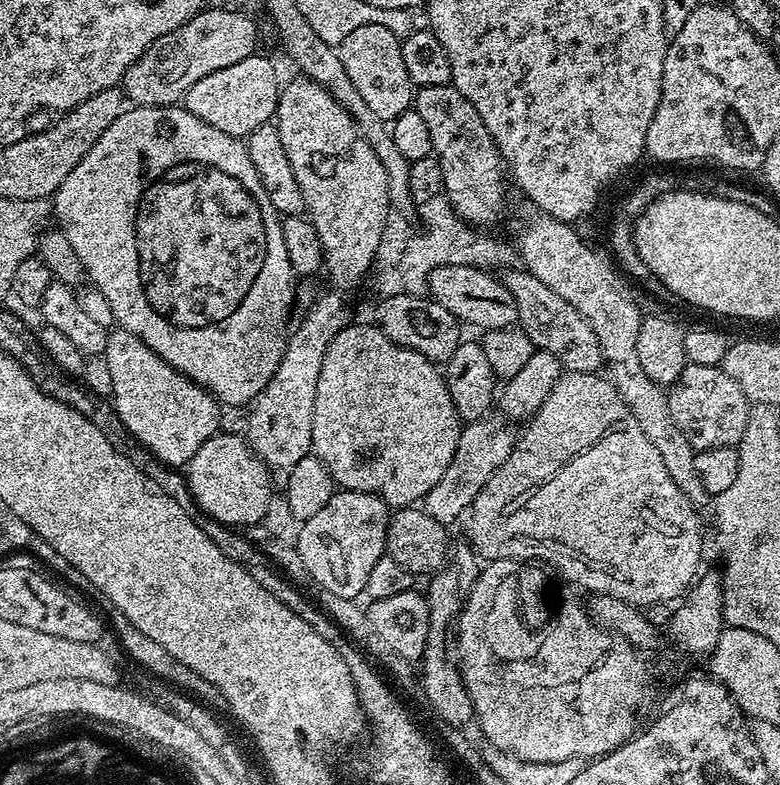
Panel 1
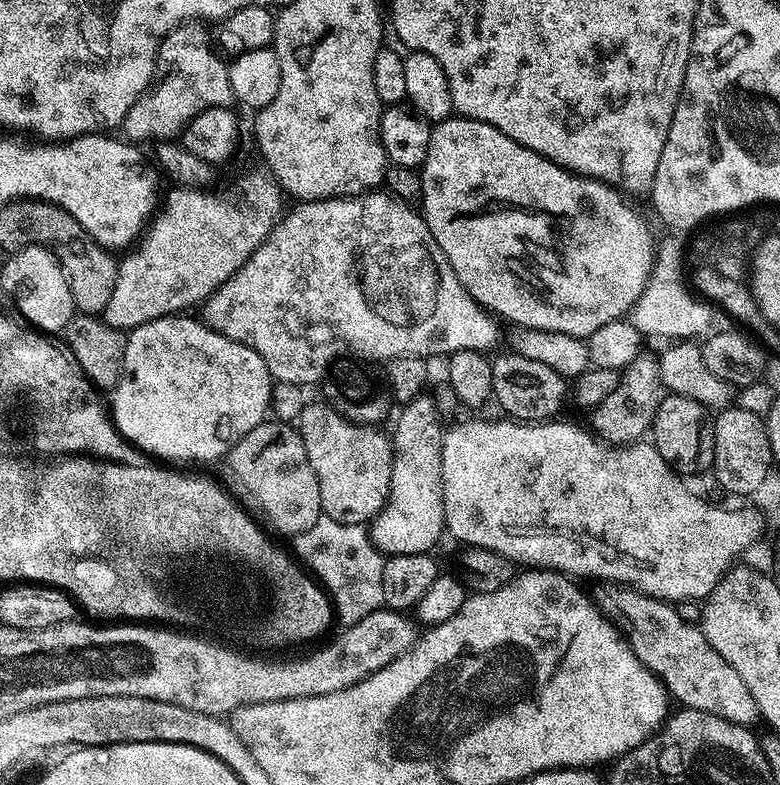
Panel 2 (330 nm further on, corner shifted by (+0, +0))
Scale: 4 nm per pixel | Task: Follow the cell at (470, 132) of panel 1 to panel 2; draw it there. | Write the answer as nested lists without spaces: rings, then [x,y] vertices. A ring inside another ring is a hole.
[[[459,114],[441,120],[433,127],[430,146],[426,150],[426,158],[419,173],[422,182],[419,203],[424,204],[422,215],[426,226],[430,234],[434,234],[434,242],[438,242],[442,254],[446,254],[458,282],[462,282],[464,289],[476,299],[481,308],[495,314],[501,321],[510,320],[510,324],[514,326],[554,330],[558,334],[570,334],[581,338],[592,336],[601,326],[606,326],[606,322],[614,322],[631,313],[652,269],[654,236],[652,240],[652,232],[648,229],[647,222],[640,220],[639,214],[630,205],[624,204],[625,197],[617,189],[608,187],[601,180],[592,180],[589,176],[567,172],[562,166],[550,162],[550,158],[506,138],[502,130]]]

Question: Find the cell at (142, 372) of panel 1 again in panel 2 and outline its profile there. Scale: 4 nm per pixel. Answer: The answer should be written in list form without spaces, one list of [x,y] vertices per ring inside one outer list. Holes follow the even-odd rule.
[[[173,314],[171,316],[160,316],[156,320],[151,320],[145,324],[139,324],[137,328],[131,329],[127,333],[128,350],[124,357],[122,374],[118,387],[111,393],[110,415],[117,430],[121,435],[135,446],[142,446],[143,451],[149,457],[161,456],[164,460],[216,460],[226,457],[231,448],[253,430],[263,423],[269,415],[272,406],[272,386],[273,378],[266,362],[248,344],[234,342],[214,330],[210,330],[199,319],[191,320],[188,314]]]

